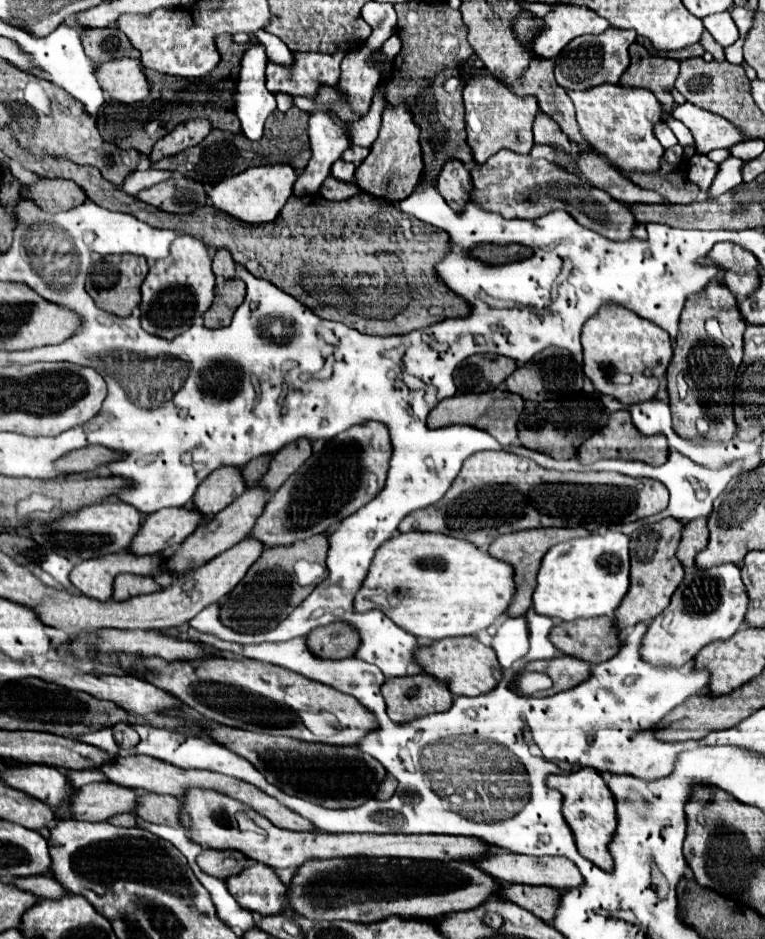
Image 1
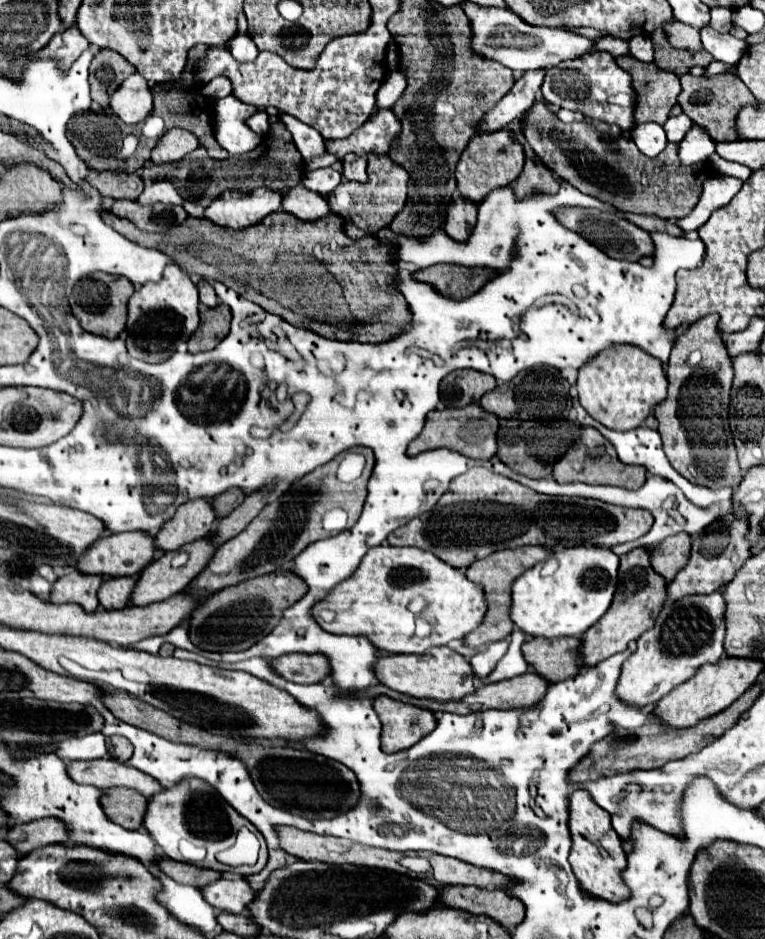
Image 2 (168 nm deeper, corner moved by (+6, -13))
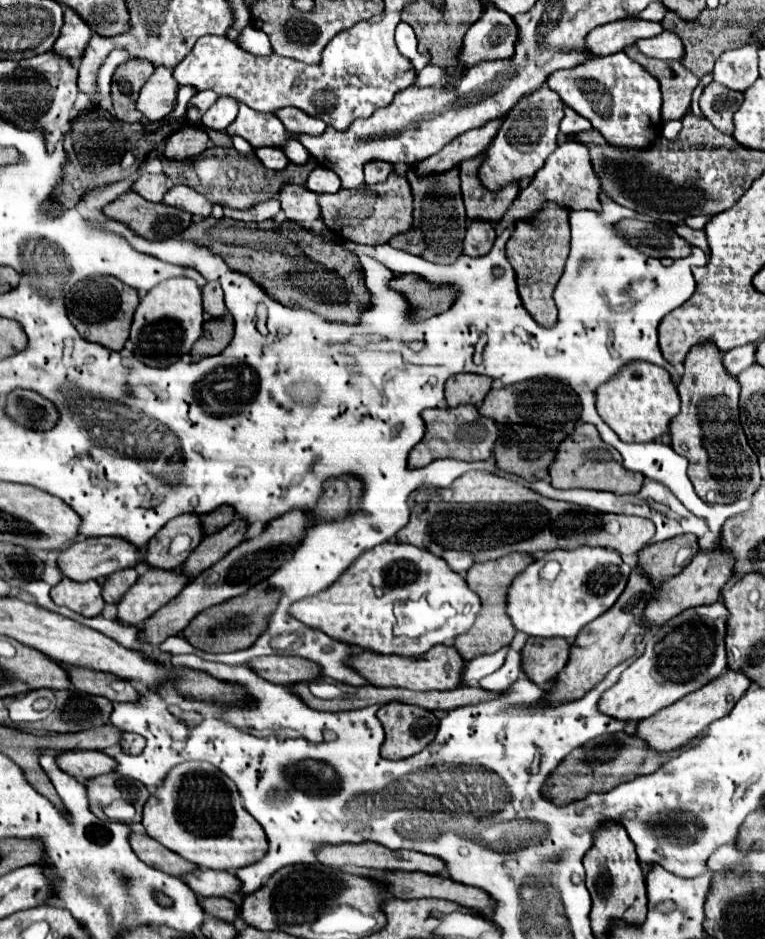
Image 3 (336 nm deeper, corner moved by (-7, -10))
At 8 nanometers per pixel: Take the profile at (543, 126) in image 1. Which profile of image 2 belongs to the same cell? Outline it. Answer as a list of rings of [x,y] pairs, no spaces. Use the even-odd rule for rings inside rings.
[[[527,158],[521,176],[513,182],[513,188],[517,192],[517,198],[523,198],[531,190],[555,192],[555,190],[559,190],[559,180],[555,178],[551,168],[543,160]]]

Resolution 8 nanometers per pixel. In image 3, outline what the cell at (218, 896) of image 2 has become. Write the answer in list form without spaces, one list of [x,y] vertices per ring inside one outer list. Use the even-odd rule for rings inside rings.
[[[196,869],[182,875],[182,881],[202,897],[224,897],[226,893],[236,893],[240,881],[228,871],[212,871],[212,869]]]

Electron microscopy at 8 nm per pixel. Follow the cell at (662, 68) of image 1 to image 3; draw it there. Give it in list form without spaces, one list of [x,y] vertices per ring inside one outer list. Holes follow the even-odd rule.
[[[636,45],[626,47],[624,53],[660,81],[662,99],[664,99],[662,119],[664,121],[682,119],[684,113],[690,109],[690,97],[694,87],[698,85],[698,77],[678,61],[660,61],[642,55]]]

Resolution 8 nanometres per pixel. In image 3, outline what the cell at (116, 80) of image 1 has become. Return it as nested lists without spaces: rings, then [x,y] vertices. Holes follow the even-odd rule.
[[[158,67],[152,79],[148,79],[148,83],[142,87],[136,107],[144,113],[148,121],[160,121],[174,109],[176,95],[178,83],[172,77],[172,69]]]

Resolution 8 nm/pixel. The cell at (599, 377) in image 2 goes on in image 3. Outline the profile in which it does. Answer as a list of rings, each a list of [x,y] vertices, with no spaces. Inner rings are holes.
[[[636,361],[628,363],[616,379],[600,385],[596,391],[596,409],[604,423],[624,441],[624,443],[648,443],[658,441],[668,433],[670,421],[680,413],[680,397],[676,393],[670,375],[652,363]]]

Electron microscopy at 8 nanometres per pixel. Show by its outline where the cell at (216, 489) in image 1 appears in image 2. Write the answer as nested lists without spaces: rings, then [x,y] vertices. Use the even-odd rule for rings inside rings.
[[[195,498],[181,504],[175,516],[163,524],[163,530],[155,536],[159,550],[177,550],[187,542],[207,536],[217,522],[215,508],[207,498]]]

